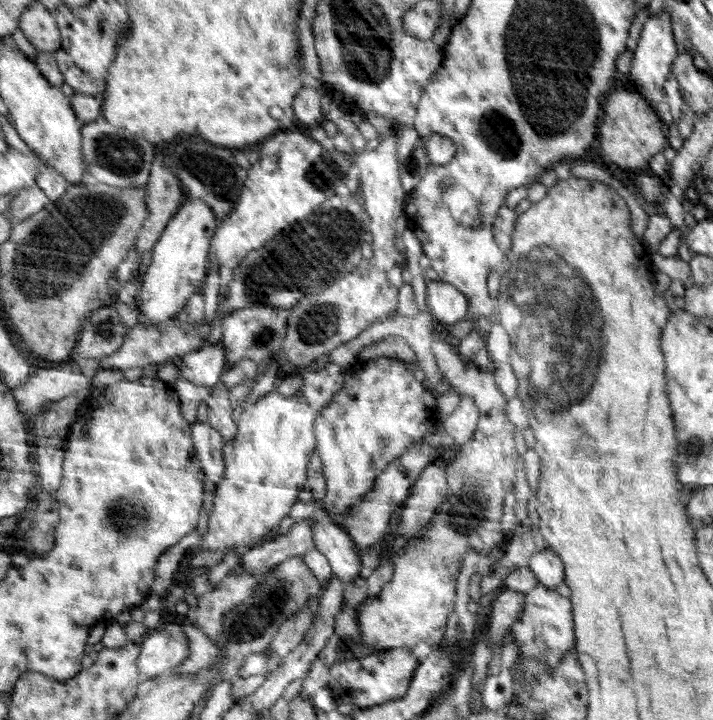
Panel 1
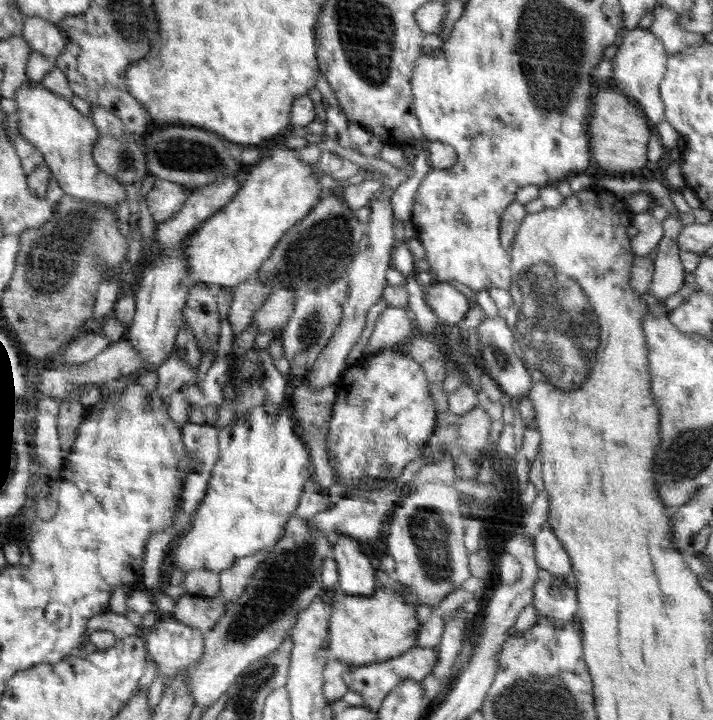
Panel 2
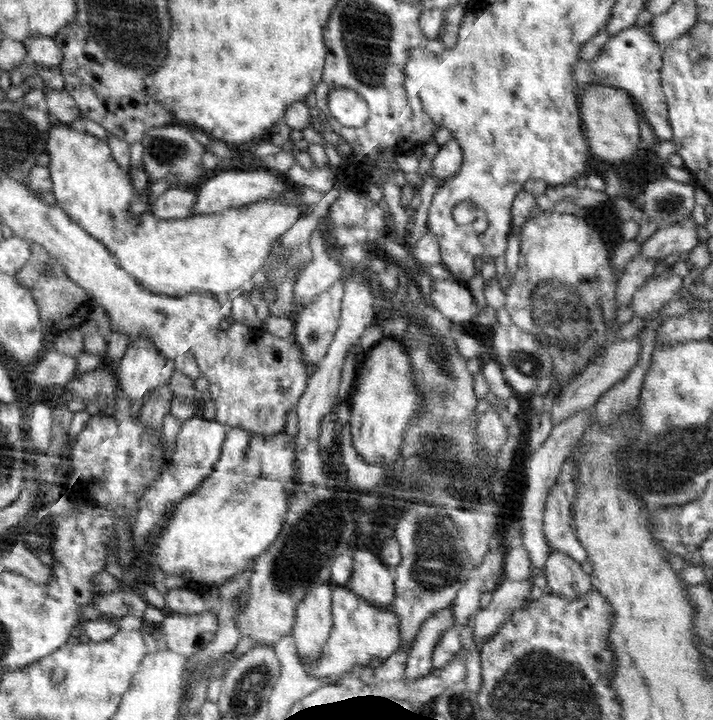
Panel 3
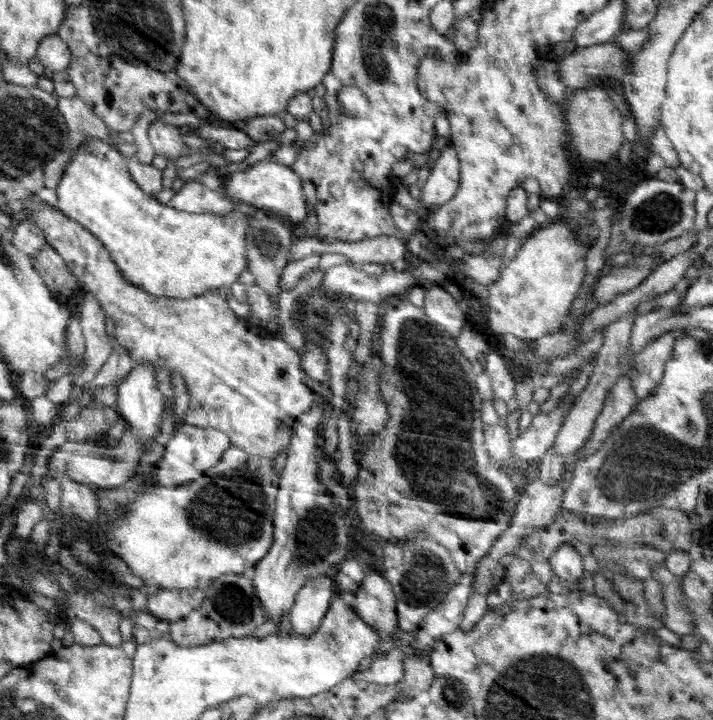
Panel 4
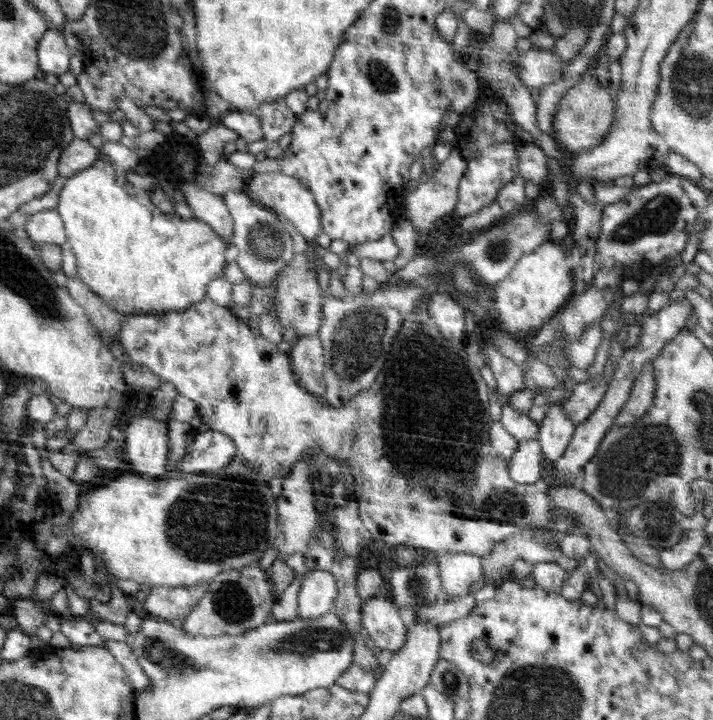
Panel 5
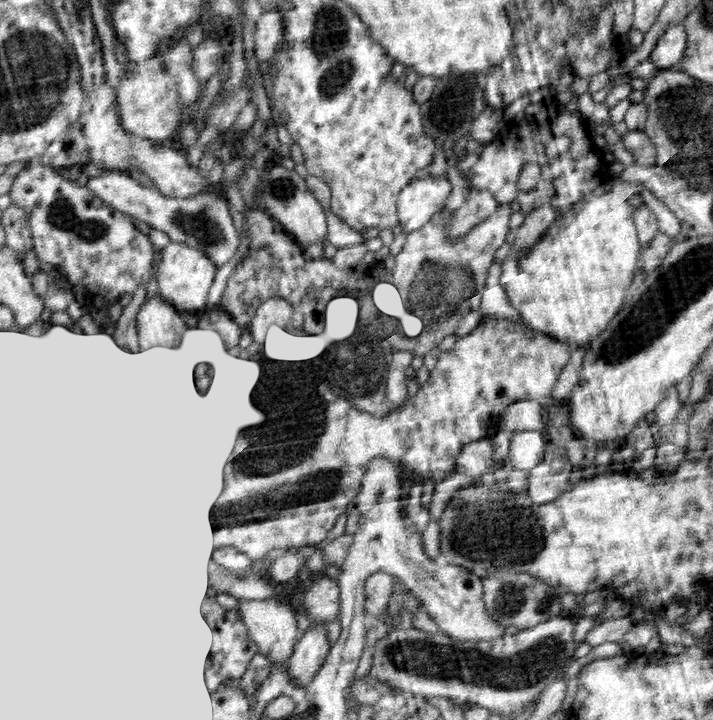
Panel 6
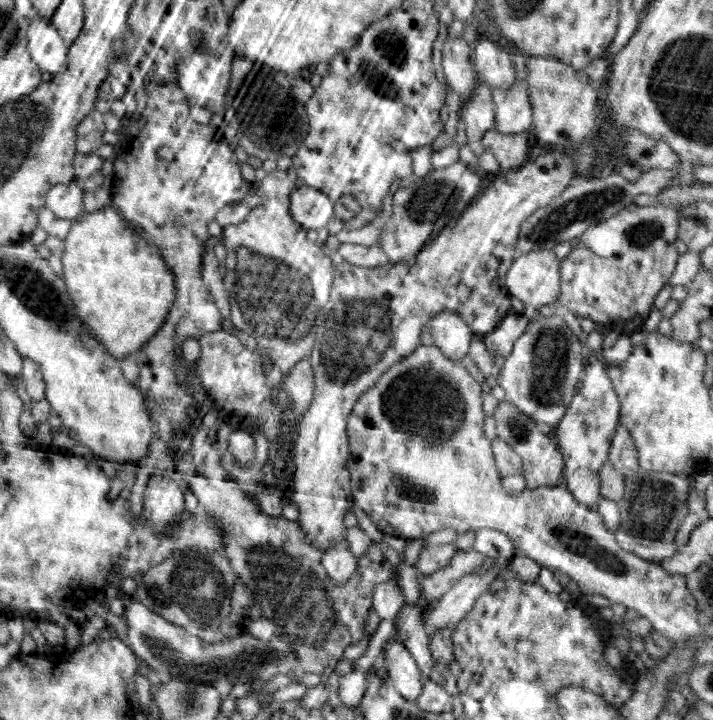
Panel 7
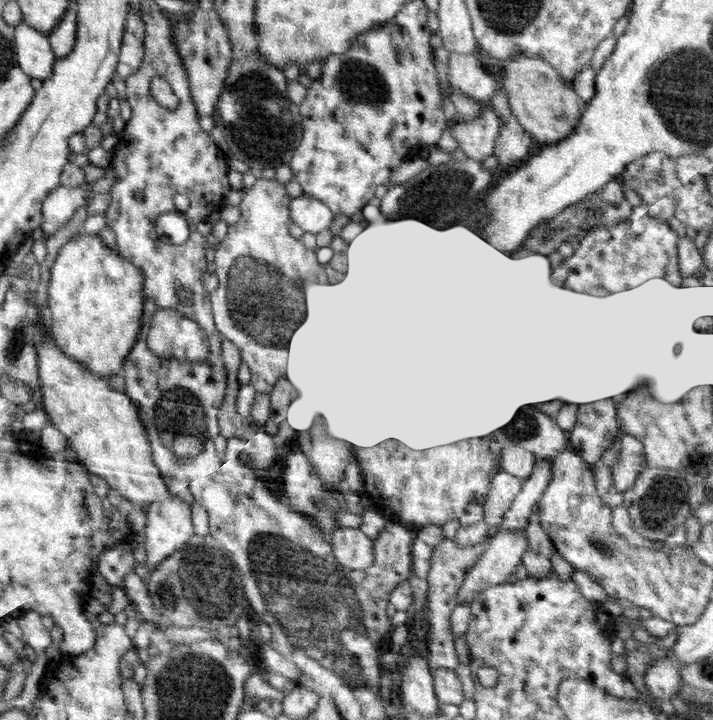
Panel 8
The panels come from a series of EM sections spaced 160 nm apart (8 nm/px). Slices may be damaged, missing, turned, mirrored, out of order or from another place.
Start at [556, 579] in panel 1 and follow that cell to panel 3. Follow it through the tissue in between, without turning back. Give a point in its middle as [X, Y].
[558, 530]

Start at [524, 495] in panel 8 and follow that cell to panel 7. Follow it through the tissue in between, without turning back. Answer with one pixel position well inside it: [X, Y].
[495, 544]

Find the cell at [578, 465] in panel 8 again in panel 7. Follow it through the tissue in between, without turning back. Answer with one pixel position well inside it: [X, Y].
[419, 461]

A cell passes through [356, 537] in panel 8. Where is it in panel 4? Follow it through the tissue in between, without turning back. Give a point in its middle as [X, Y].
[316, 598]

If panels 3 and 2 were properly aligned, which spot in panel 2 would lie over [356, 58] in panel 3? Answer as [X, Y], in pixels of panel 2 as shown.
[361, 52]

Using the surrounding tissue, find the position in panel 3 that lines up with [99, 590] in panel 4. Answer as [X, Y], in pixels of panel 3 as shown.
[104, 584]

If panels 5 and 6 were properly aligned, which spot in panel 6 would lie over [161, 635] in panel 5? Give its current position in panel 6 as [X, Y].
[542, 642]

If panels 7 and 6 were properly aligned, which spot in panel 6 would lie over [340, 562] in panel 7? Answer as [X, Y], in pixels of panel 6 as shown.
[363, 569]

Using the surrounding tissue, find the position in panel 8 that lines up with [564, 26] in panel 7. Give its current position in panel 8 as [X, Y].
[556, 32]

